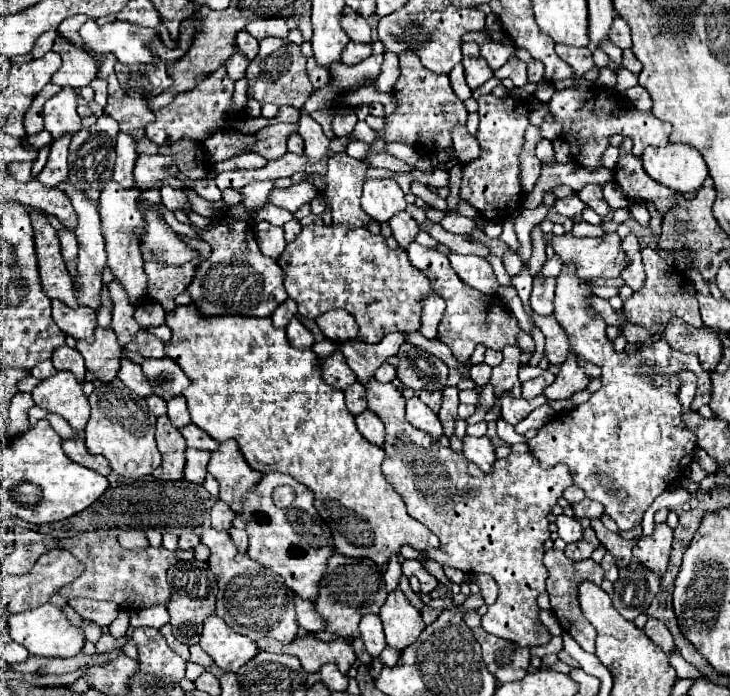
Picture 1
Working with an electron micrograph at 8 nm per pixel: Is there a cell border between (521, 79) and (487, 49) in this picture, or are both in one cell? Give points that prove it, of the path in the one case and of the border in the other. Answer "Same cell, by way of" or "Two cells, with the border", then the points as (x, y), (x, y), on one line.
Two cells, with the border (494, 71), (501, 69), (510, 60), (510, 57), (515, 56)

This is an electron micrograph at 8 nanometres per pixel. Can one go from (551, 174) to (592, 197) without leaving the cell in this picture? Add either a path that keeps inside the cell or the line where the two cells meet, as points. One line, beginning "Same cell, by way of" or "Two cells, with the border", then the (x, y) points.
Two cells, with the border (577, 193), (578, 191), (580, 191), (580, 189), (583, 189), (586, 185), (589, 184), (596, 184), (602, 186)

